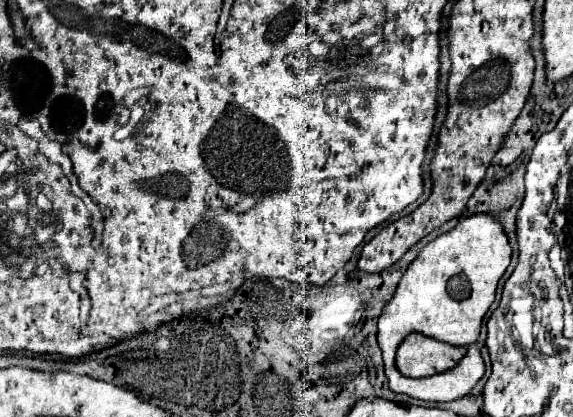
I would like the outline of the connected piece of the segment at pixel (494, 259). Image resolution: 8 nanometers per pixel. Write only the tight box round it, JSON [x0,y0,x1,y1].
[378,213,512,401]

